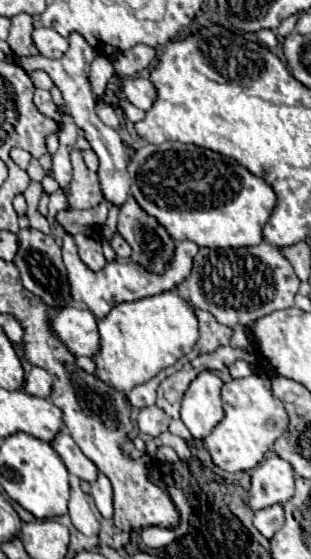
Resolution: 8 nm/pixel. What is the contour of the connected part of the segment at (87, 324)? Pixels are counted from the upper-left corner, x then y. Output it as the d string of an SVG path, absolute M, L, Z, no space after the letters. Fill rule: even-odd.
M66 305L56 311L48 323L58 341L62 341L72 355L96 355L100 335L96 329L96 317L90 311Z

